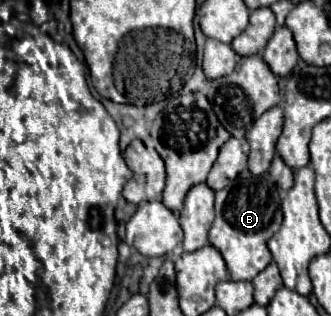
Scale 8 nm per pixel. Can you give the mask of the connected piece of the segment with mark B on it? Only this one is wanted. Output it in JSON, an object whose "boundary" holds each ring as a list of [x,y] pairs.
{"boundary":[[[250,177],[234,181],[232,187],[216,193],[216,219],[210,229],[210,243],[222,253],[234,281],[254,279],[272,261],[266,241],[280,229],[280,225],[282,211],[278,189],[268,179]]]}

